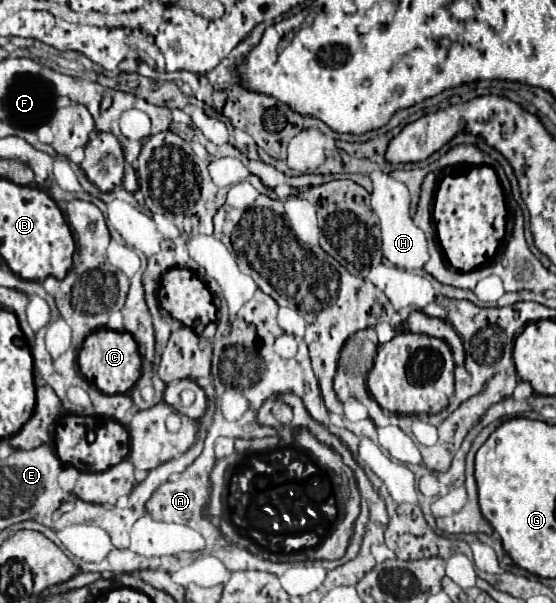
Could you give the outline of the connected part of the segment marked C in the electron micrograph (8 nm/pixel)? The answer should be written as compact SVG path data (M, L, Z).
M97 329L81 345L79 369L87 377L87 381L95 383L95 387L103 393L107 393L107 395L127 393L139 379L139 371L141 371L141 357L137 353L137 343L125 331Z

